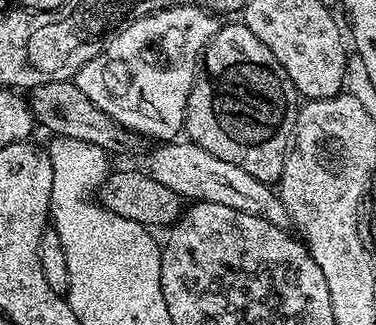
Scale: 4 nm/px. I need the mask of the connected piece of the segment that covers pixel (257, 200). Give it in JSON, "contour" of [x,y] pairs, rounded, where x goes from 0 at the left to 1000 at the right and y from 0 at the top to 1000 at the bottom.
{"contour":[[[489,425],[465,437],[426,437],[412,452],[404,471],[396,465],[380,483],[380,526],[431,560],[431,572],[452,572],[452,585],[463,585],[492,618],[580,622],[580,634],[622,634],[622,646],[707,671],[707,683],[742,702],[769,698],[766,649],[726,569],[699,566],[694,554],[676,548],[676,535],[654,535],[654,523],[641,523],[612,498],[590,498],[590,486],[569,486],[569,474],[548,474],[537,449]]]}

